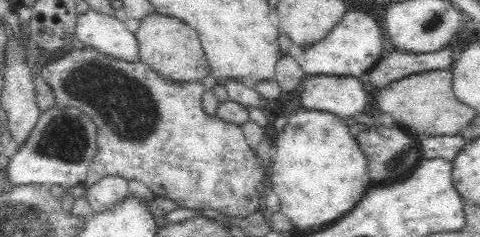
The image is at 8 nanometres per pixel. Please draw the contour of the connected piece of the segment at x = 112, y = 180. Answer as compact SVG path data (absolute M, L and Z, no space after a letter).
M103 176L89 187L85 196L96 214L125 201L129 195L128 180L124 177Z

